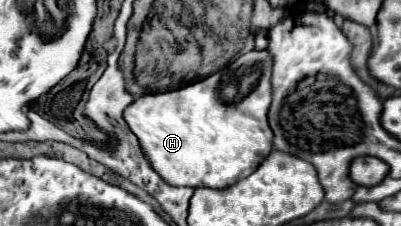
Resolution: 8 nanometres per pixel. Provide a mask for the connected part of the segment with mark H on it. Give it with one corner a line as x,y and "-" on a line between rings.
252,50
232,62
224,74
218,70
184,88
140,96
126,108
124,120
138,136
154,170
166,182
172,182
172,186
226,188
250,176
270,150
270,78
270,52

